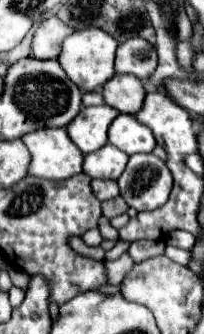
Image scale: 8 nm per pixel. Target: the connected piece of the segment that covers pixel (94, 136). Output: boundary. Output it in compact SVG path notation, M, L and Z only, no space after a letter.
M108 105L82 107L80 113L66 127L72 143L84 155L98 151L100 147L104 147L108 143L106 131L116 115L118 115L118 111Z

